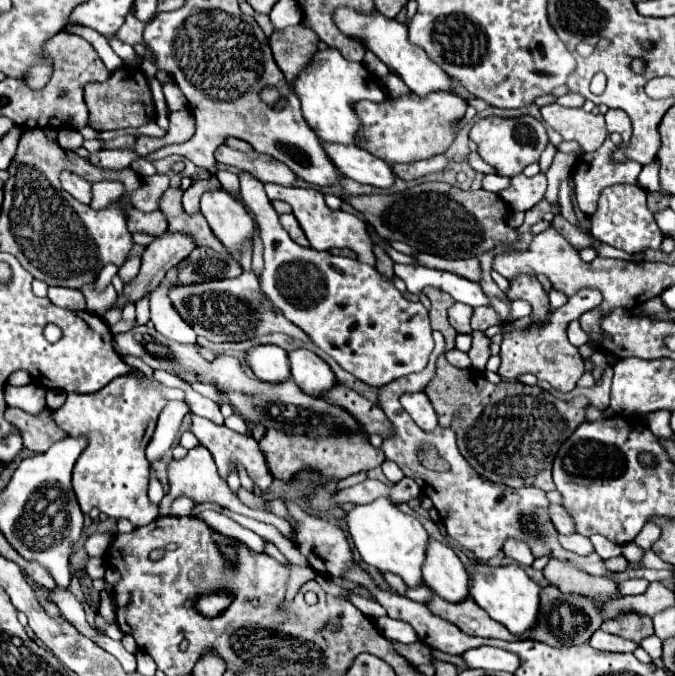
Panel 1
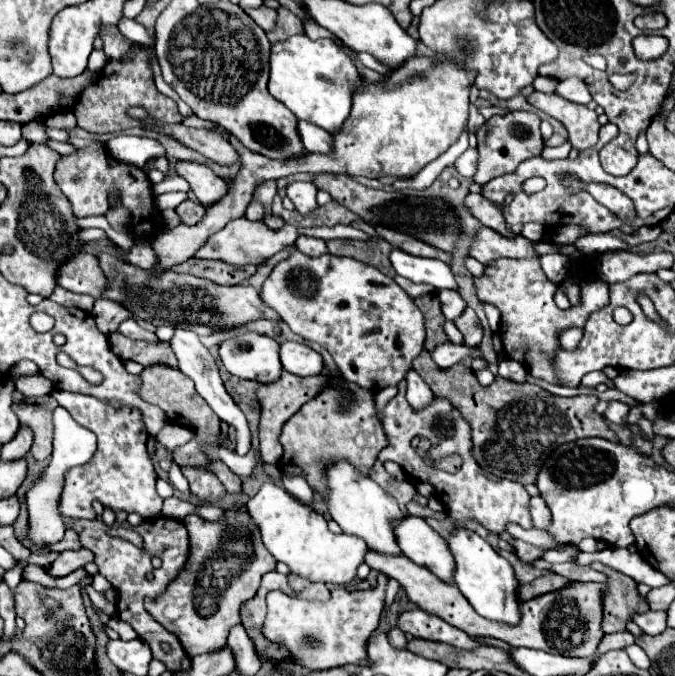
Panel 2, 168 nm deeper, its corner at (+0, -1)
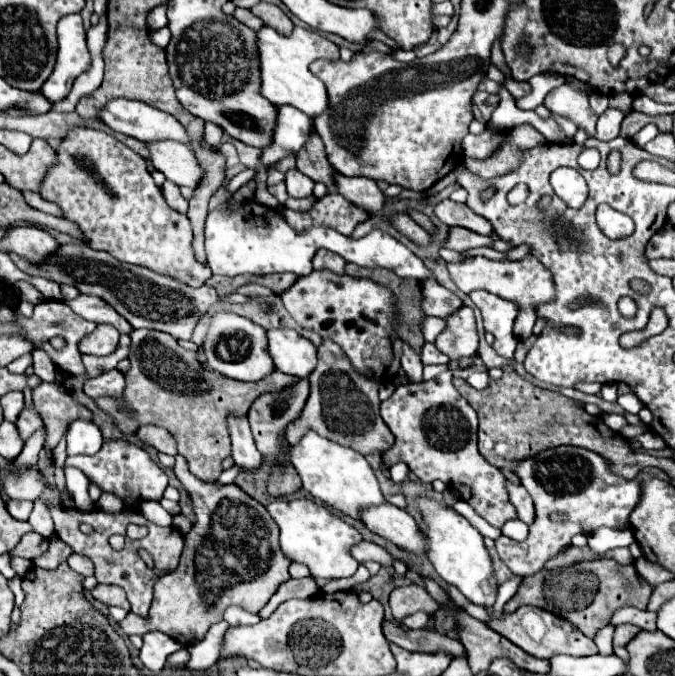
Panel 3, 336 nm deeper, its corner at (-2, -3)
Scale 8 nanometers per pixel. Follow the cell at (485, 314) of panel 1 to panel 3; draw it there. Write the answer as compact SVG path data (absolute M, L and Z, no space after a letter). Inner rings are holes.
M462 306L458 312L446 318L446 330L436 338L440 352L450 356L450 360L474 356L478 350L478 332L472 308Z

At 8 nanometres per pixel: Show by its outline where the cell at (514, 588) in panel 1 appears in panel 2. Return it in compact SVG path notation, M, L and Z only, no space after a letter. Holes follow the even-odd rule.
M464 526L452 528L446 542L448 542L448 548L450 548L450 552L454 556L454 564L456 564L454 584L458 586L462 596L472 604L472 608L488 620L518 624L520 622L520 612L518 612L520 602L516 600L516 588L520 582L516 580L512 566L500 554L496 554L496 550L486 540L482 540L476 532L472 532Z

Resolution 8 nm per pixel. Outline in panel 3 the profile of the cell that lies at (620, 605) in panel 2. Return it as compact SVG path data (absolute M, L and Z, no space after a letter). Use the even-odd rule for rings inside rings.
M598 558L558 570L542 570L534 576L524 578L516 594L506 602L504 612L514 612L524 604L538 606L570 620L582 634L594 638L596 632L610 622L614 610L624 606L646 608L650 594L652 588L644 580L640 580L634 566L620 566L610 558Z

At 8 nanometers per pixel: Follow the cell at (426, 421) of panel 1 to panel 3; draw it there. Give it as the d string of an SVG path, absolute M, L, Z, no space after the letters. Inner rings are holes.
M404 344L404 354L402 354L402 370L412 378L414 384L420 384L422 382L422 360L418 358L418 354L408 346Z

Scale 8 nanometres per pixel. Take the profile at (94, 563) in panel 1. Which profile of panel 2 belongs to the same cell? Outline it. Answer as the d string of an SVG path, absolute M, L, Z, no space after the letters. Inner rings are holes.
M86 548L80 550L64 550L58 554L58 558L46 568L46 572L50 576L68 576L70 572L82 568L84 564L92 562L92 552L88 552Z

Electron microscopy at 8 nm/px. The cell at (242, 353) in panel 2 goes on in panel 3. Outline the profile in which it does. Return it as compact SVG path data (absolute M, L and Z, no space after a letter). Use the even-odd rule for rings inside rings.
M232 312L214 314L208 336L204 340L204 356L214 370L242 382L254 382L274 372L274 362L270 360L268 342L266 342L266 330Z

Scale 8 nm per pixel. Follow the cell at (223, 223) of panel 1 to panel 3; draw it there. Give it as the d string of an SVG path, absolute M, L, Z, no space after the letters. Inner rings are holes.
M150 142L150 160L152 164L178 186L188 186L192 190L198 188L202 180L202 166L196 162L194 152L180 142Z

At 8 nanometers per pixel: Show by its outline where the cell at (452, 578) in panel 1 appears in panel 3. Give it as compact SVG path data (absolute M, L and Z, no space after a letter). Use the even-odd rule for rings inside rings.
M392 504L370 506L362 512L362 522L382 538L394 542L398 548L410 554L424 554L426 534L422 534L416 520Z

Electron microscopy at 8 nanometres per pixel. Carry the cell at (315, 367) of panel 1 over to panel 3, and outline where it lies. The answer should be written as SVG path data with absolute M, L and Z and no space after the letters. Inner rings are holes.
M268 330L270 356L284 374L306 378L316 366L316 346L294 330Z

